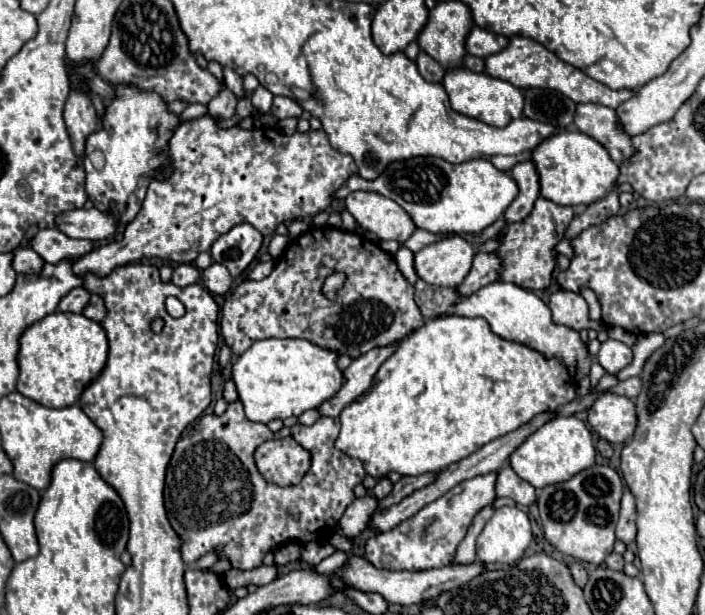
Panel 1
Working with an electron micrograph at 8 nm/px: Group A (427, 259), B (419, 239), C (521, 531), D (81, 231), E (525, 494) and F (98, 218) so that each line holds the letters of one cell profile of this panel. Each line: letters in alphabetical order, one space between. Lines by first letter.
A
B
C
D F
E

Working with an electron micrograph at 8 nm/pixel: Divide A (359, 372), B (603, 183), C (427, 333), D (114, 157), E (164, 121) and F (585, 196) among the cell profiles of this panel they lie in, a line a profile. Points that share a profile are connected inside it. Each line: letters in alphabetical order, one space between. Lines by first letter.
A
B F
C
D E

